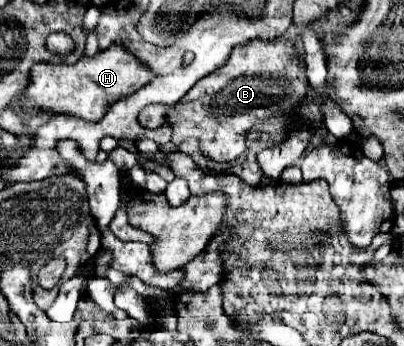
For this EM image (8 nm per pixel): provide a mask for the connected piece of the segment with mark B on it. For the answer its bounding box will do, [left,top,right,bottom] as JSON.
[138,40,308,164]

